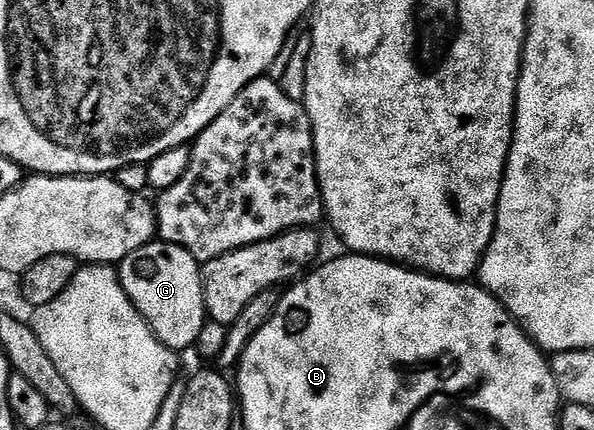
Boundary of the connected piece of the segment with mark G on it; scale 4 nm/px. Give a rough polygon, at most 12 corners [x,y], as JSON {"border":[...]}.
{"border":[[154,239],[119,262],[122,287],[167,349],[206,320],[201,262]]}

